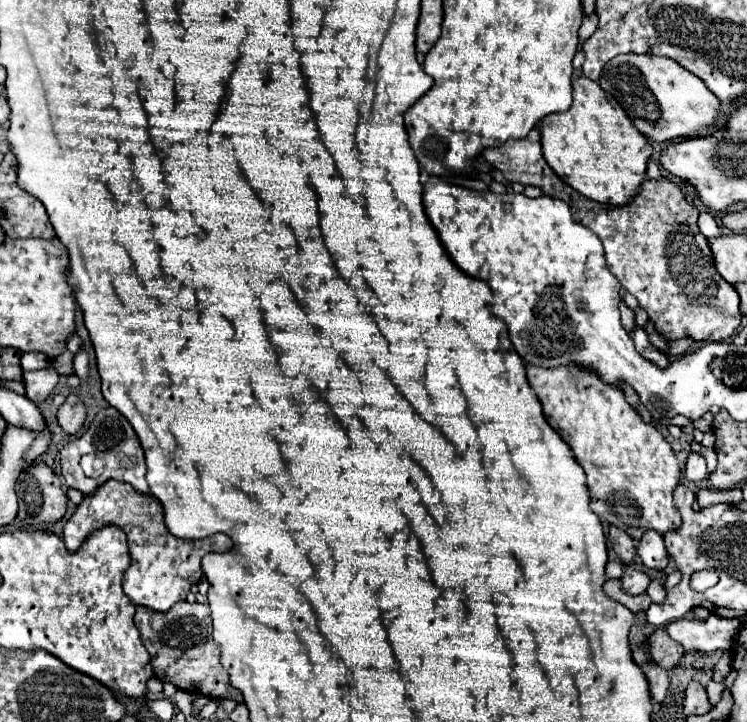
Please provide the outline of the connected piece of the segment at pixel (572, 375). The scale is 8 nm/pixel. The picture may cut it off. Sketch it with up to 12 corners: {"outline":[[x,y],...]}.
{"outline":[[579,364],[527,380],[633,540],[681,524],[671,444]]}

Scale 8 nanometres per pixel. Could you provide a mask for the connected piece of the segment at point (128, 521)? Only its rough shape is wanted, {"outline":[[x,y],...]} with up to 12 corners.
{"outline":[[107,480],[83,496],[65,546],[105,524],[125,530],[133,604],[169,610],[233,540],[175,538],[161,502]]}

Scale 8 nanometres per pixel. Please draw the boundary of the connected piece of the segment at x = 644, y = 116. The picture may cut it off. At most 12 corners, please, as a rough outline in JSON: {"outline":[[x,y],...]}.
{"outline":[[619,54],[599,84],[651,142],[703,136],[719,98],[667,56]]}

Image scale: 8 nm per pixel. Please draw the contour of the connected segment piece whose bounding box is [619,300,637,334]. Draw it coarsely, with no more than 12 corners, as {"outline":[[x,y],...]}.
{"outline":[[619,302],[621,324],[629,334],[635,332],[635,312]]}

